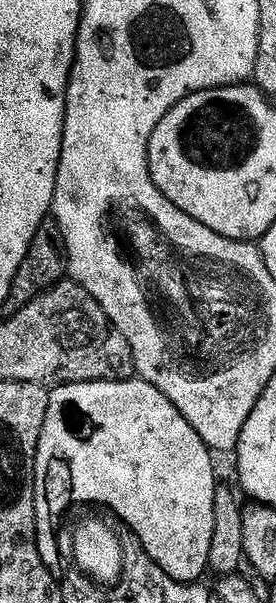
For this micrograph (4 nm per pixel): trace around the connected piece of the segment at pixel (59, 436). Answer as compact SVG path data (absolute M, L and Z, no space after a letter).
M135 376L127 382L77 382L67 386L55 386L50 390L48 400L48 412L44 420L44 428L40 432L40 444L34 457L34 531L36 532L36 544L40 552L40 560L44 560L44 568L52 572L52 576L61 579L64 574L64 562L58 551L59 535L54 535L54 522L50 519L50 474L58 474L62 482L70 485L70 494L78 502L95 502L98 506L107 506L116 517L122 518L122 522L138 537L138 542L142 545L142 550L147 554L149 561L153 565L161 568L165 574L177 582L194 584L199 581L202 573L207 573L209 564L209 552L212 543L213 532L213 501L216 499L216 490L220 481L213 472L213 456L209 446L200 440L196 428L180 416L180 412L152 384L143 382L141 378Z

